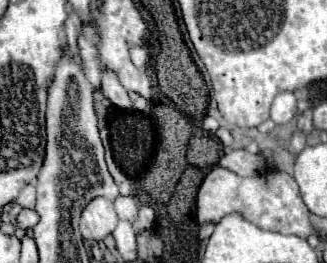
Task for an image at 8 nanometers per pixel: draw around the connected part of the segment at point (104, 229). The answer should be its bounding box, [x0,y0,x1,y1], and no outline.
[81,198,119,242]

